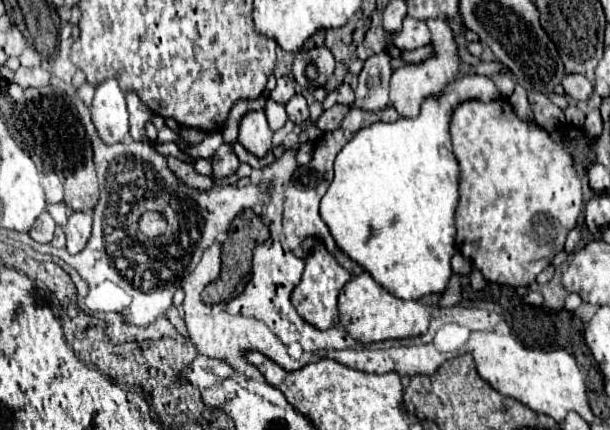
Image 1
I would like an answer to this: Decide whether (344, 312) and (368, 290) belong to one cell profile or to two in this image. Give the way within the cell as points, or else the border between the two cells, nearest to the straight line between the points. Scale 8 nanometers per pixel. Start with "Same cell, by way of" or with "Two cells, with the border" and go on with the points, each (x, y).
Same cell, by way of (361, 302)

